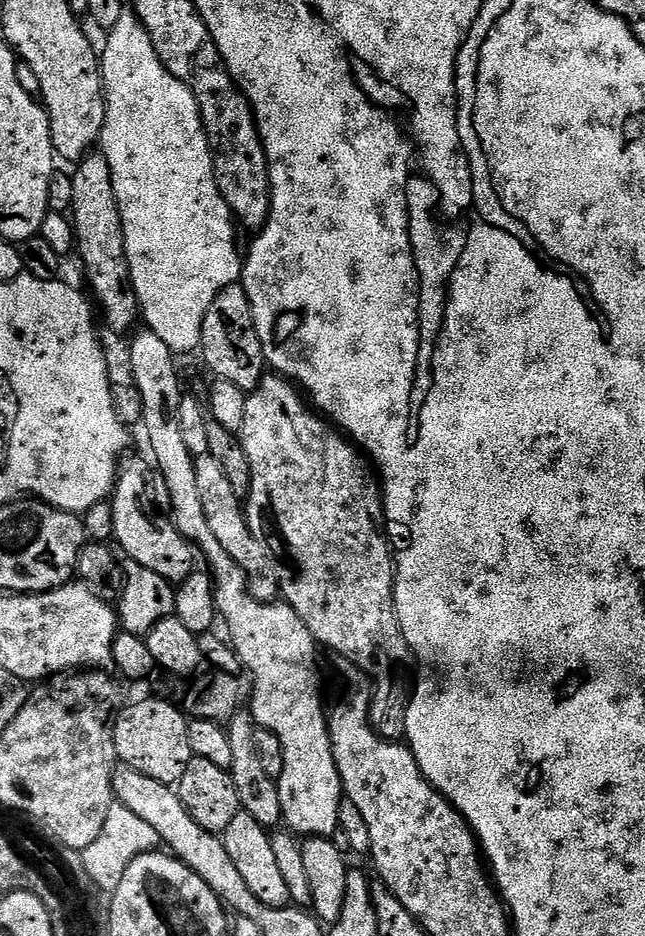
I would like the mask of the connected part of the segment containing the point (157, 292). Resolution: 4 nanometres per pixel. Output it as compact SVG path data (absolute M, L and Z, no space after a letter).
M126 10L122 18L107 33L108 41L102 48L102 75L104 78L104 129L100 131L98 148L102 155L110 162L110 174L114 182L114 194L118 198L120 217L122 218L122 230L124 231L124 249L126 250L126 262L130 266L132 285L136 291L136 297L140 303L140 315L147 331L158 334L166 346L170 346L173 354L180 352L196 352L202 338L202 322L206 318L206 310L210 310L210 302L218 298L218 294L226 286L237 283L242 276L242 252L236 249L237 221L234 219L230 206L226 206L226 198L218 190L218 182L212 165L212 151L208 145L208 139L204 133L204 123L200 117L200 107L194 98L194 94L158 58L154 46L150 42L150 36L140 24L135 11Z

